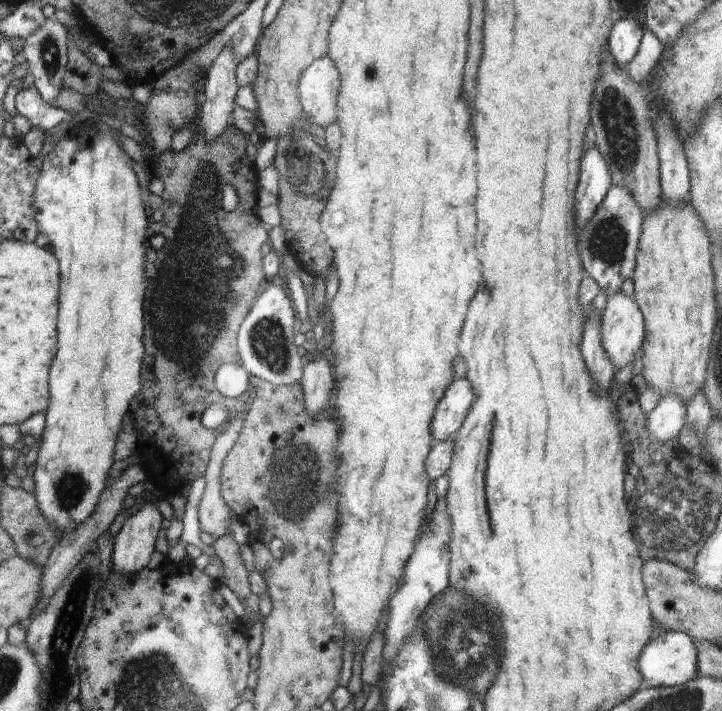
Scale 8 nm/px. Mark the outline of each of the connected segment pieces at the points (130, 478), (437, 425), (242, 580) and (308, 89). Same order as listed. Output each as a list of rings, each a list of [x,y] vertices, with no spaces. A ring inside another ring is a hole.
[[[133,465],[124,470],[120,476],[111,479],[110,486],[108,485],[101,492],[101,502],[97,504],[96,510],[84,523],[77,524],[73,527],[68,527],[60,533],[60,539],[53,546],[46,566],[42,570],[41,582],[41,605],[45,605],[54,596],[54,592],[64,584],[64,580],[68,578],[70,571],[84,558],[88,553],[92,552],[95,548],[96,540],[98,537],[108,530],[110,524],[114,522],[114,518],[118,516],[124,498],[128,494],[131,486],[140,484],[146,481],[146,473],[141,465]]]
[[[466,378],[453,380],[434,409],[430,430],[436,442],[455,435],[474,404],[474,390]]]
[[[232,533],[217,538],[214,552],[223,564],[222,583],[225,583],[240,601],[250,596],[249,572],[244,568],[242,546],[236,543]]]
[[[329,55],[309,64],[296,86],[300,104],[312,124],[325,127],[336,122],[340,76]]]

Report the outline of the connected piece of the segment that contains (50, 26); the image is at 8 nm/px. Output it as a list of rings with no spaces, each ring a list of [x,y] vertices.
[[[49,17],[46,22],[27,38],[23,39],[22,54],[28,62],[29,73],[34,76],[34,86],[40,96],[48,103],[56,102],[62,90],[66,63],[68,62],[68,32],[63,24],[54,17]]]

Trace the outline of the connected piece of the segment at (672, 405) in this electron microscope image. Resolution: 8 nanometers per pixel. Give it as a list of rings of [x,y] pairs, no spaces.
[[[664,396],[647,414],[646,430],[654,442],[678,439],[686,420],[686,404],[678,396]]]

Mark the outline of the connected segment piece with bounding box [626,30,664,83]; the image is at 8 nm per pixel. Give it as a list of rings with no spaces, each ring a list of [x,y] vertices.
[[[646,30],[636,56],[626,68],[628,76],[630,76],[634,82],[644,82],[644,80],[652,74],[652,70],[656,68],[658,60],[662,58],[663,48],[664,46],[660,40],[658,40],[657,36]]]

